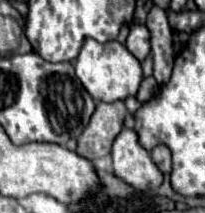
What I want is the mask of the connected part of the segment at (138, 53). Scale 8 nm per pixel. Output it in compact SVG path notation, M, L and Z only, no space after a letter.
M133 25L133 27L131 27L131 33L129 33L127 41L125 41L125 47L129 49L129 53L131 53L135 59L143 61L143 59L151 53L147 27L145 27L145 25Z

